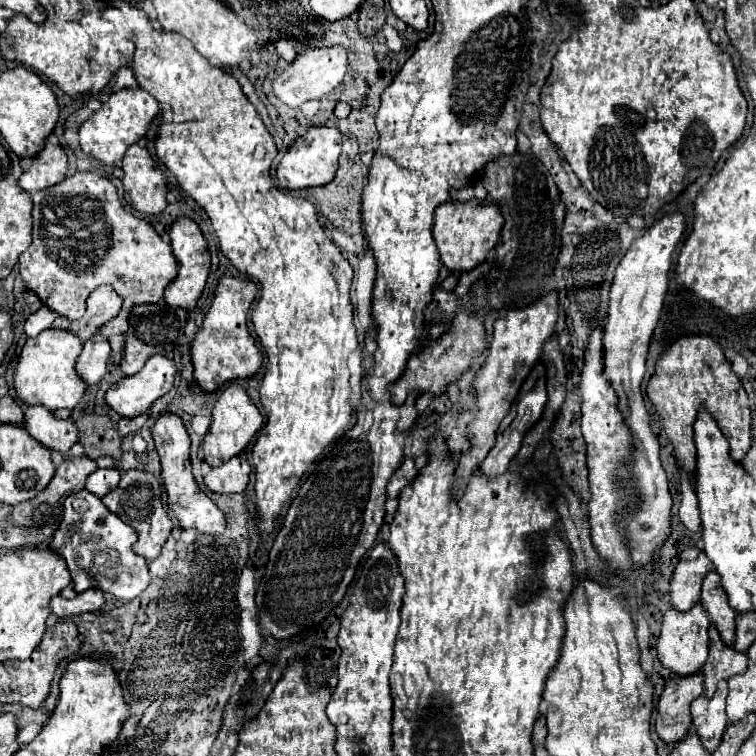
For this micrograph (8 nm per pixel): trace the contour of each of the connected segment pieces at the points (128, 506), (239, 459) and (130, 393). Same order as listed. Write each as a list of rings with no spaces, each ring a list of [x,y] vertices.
[[[132,468],[132,470],[124,470],[122,478],[118,482],[118,488],[102,498],[102,504],[110,512],[114,512],[126,524],[134,526],[134,530],[138,532],[138,540],[132,546],[132,550],[138,556],[144,556],[146,560],[154,560],[160,554],[160,548],[164,546],[164,542],[168,540],[168,536],[172,532],[172,520],[168,518],[160,496],[162,496],[162,492],[160,492],[160,482],[156,480],[156,476],[150,474],[148,470]]]
[[[238,454],[232,456],[230,462],[210,468],[210,472],[204,476],[204,482],[212,492],[220,492],[220,494],[242,492],[250,480],[250,470],[252,468],[248,460],[242,454]]]
[[[154,354],[144,368],[134,376],[124,376],[106,392],[106,404],[120,416],[138,416],[148,412],[154,400],[164,396],[176,376],[176,366],[170,358]]]

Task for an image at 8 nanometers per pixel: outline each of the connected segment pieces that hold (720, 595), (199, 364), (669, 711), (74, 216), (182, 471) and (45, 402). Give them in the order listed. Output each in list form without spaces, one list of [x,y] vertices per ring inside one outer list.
[[[708,572],[704,582],[702,582],[702,598],[700,598],[702,606],[708,610],[712,622],[716,624],[722,642],[724,644],[732,644],[734,642],[734,618],[736,618],[736,610],[728,604],[728,596],[720,586],[720,576],[718,572]]]
[[[220,276],[214,290],[214,300],[210,304],[210,310],[206,312],[204,324],[196,332],[196,338],[190,344],[194,378],[204,390],[212,392],[232,378],[252,376],[262,366],[262,352],[258,350],[248,330],[248,310],[256,298],[256,292],[258,288],[250,280]]]
[[[688,674],[688,676],[674,676],[664,684],[656,706],[656,732],[666,744],[674,744],[688,734],[692,728],[690,718],[690,702],[704,692],[704,676]]]
[[[76,172],[50,188],[34,192],[32,200],[32,244],[18,260],[20,276],[26,290],[34,292],[44,306],[60,316],[82,318],[88,294],[100,284],[112,284],[122,294],[122,310],[96,330],[110,340],[126,332],[132,306],[156,304],[176,276],[178,264],[170,244],[148,220],[124,210],[116,186],[106,176]]]
[[[162,414],[154,426],[152,426],[152,438],[156,444],[156,452],[160,456],[162,464],[162,480],[164,488],[168,494],[168,506],[178,518],[182,528],[194,528],[200,534],[220,534],[226,528],[226,520],[222,510],[198,488],[192,476],[192,466],[190,466],[190,436],[184,428],[184,422],[176,414]]]
[[[48,328],[40,332],[36,338],[28,338],[20,352],[18,366],[14,372],[14,388],[18,398],[28,406],[42,404],[48,410],[58,408],[72,410],[86,392],[86,384],[80,382],[78,374],[74,372],[74,362],[80,350],[82,350],[80,338],[70,334],[68,330]]]

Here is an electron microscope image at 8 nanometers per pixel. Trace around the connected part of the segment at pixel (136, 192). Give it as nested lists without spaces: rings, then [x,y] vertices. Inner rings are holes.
[[[132,144],[124,158],[122,158],[122,184],[124,184],[124,190],[128,192],[130,196],[130,206],[134,210],[138,210],[140,214],[160,214],[164,208],[166,208],[166,180],[164,180],[164,174],[162,170],[156,166],[156,162],[152,160],[152,156],[148,154],[148,150],[140,144]]]

